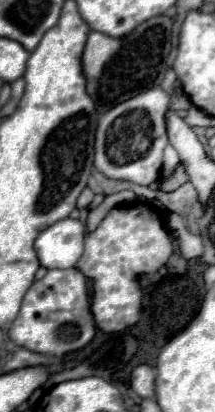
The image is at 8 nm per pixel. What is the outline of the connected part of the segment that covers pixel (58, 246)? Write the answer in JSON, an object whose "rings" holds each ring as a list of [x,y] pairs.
{"rings":[[[61,219],[39,233],[35,239],[35,251],[41,267],[45,269],[69,269],[83,253],[85,225],[77,219]]]}

